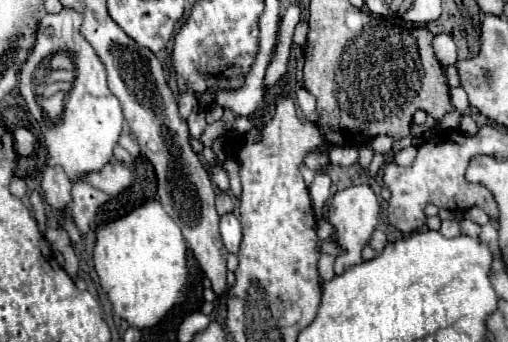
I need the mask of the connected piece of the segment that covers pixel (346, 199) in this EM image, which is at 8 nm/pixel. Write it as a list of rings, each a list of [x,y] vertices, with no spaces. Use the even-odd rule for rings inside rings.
[[[350,185],[348,189],[338,191],[334,195],[332,207],[328,211],[328,221],[336,227],[336,243],[346,249],[346,255],[336,257],[334,269],[338,269],[338,273],[344,273],[344,269],[350,269],[352,265],[362,263],[360,251],[368,243],[372,231],[376,229],[378,215],[380,215],[380,203],[378,203],[378,197],[370,185]]]

